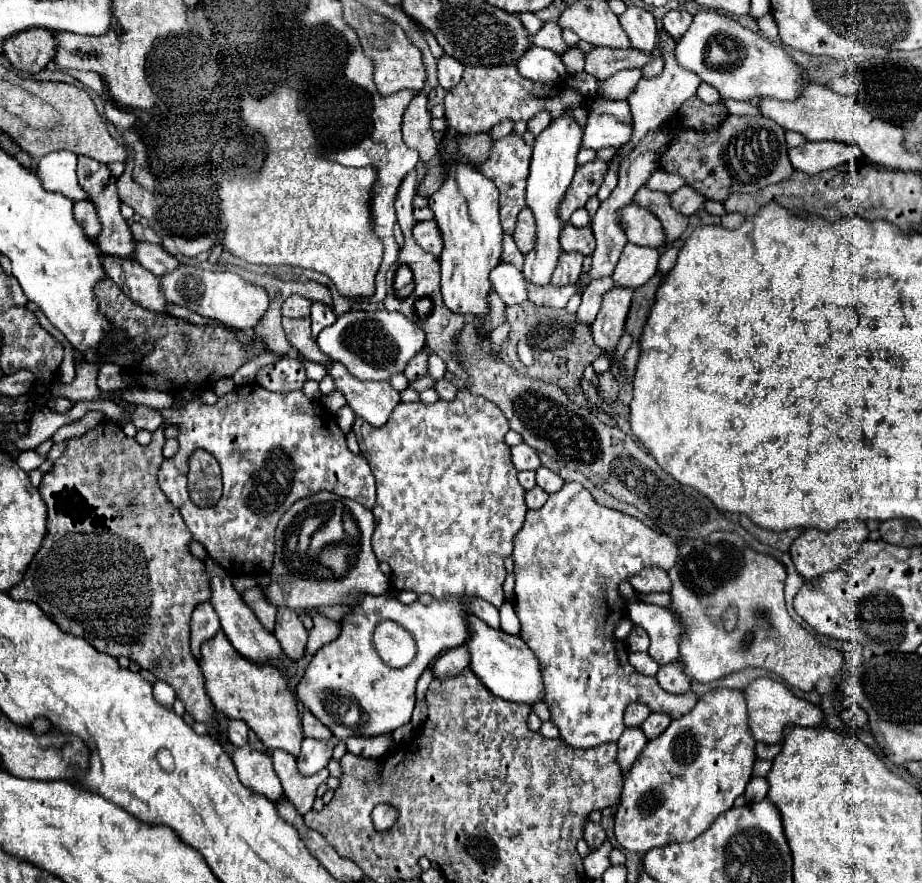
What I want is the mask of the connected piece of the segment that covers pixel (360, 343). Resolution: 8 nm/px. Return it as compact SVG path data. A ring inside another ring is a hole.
M348 311L318 335L318 347L330 357L346 365L350 375L360 381L386 381L394 373L402 373L404 363L424 349L424 331L418 329L402 313L388 311Z

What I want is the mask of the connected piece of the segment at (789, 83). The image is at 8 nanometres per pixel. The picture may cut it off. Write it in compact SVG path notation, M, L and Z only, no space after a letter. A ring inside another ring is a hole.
M702 11L694 15L692 25L676 43L674 55L682 69L696 73L704 83L710 83L718 89L722 99L748 101L752 97L768 95L786 101L794 99L800 83L808 79L802 75L794 59L782 51L782 47L716 11Z

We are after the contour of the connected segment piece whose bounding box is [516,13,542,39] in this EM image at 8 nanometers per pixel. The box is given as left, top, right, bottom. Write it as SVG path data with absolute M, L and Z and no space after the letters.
M516 13L516 17L520 19L520 23L522 23L522 27L528 31L528 35L530 35L530 39L536 35L536 31L542 27L542 21L534 15L534 13Z

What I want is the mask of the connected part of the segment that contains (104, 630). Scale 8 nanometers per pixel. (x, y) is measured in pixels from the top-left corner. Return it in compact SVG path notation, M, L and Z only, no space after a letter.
M102 421L100 425L88 429L84 435L66 439L66 451L54 463L54 467L48 473L44 473L42 483L38 487L38 491L40 491L40 495L42 495L42 499L44 499L44 503L48 507L48 527L46 527L44 541L40 545L40 549L36 551L34 559L30 561L30 565L28 565L28 569L24 573L24 579L18 585L14 585L8 591L8 595L12 599L16 599L16 601L24 599L24 601L36 603L60 629L64 629L66 633L76 635L76 637L82 635L98 651L108 653L112 657L128 657L130 661L136 661L140 667L150 669L158 679L168 681L176 689L178 699L186 705L186 711L194 717L194 721L204 723L208 727L208 731L212 731L212 737L214 737L214 735L218 735L218 711L214 709L212 701L206 695L200 665L196 663L196 657L190 651L190 615L192 615L196 605L200 605L202 601L210 599L208 577L204 573L202 561L190 553L192 535L190 535L190 531L188 531L180 511L176 511L176 507L168 501L168 497L162 493L162 489L158 485L158 469L160 469L162 459L164 459L162 449L164 449L164 441L166 441L166 437L164 437L164 429L166 427L168 427L168 423L162 423L152 433L152 441L148 445L140 445L134 437L126 437L122 427L118 423L114 423L114 421Z

